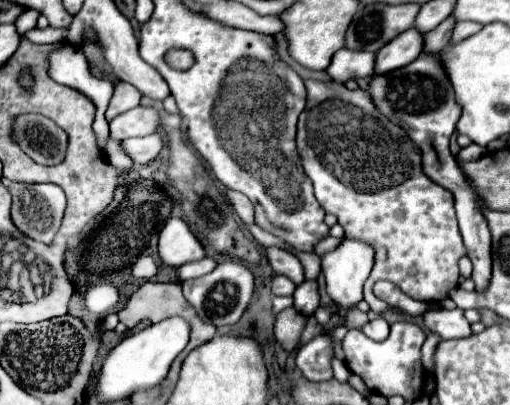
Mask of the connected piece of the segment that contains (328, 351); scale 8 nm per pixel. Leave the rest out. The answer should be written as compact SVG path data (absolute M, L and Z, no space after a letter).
M338 326L330 334L320 334L298 350L296 366L304 378L332 378L332 360L334 360L334 340L342 342L348 328Z

